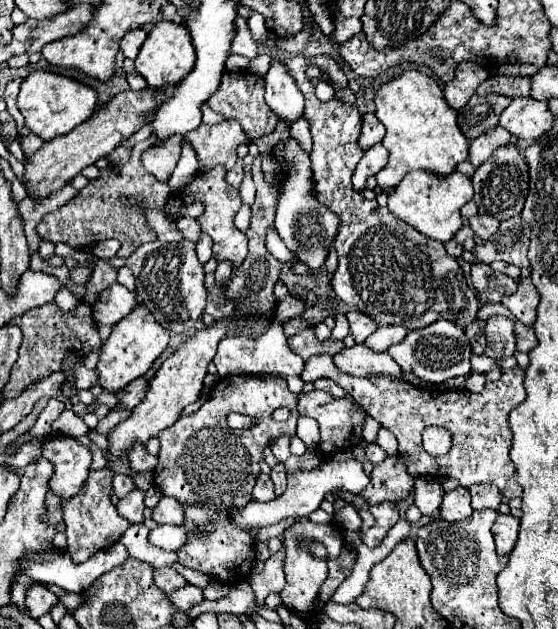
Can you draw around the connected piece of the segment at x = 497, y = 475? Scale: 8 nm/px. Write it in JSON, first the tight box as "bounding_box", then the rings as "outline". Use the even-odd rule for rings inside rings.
{"bounding_box":[302,356,526,498],"outline":[[[312,356],[306,360],[302,370],[304,382],[314,382],[318,378],[332,378],[346,392],[366,408],[370,416],[374,416],[386,430],[390,430],[398,440],[398,454],[406,464],[410,476],[434,476],[434,478],[454,478],[460,486],[468,488],[472,484],[490,482],[496,484],[506,498],[522,496],[522,486],[516,482],[516,466],[510,462],[510,440],[512,432],[508,428],[510,410],[526,398],[522,380],[524,370],[510,368],[502,370],[502,376],[496,382],[486,382],[480,394],[472,394],[468,390],[424,390],[412,384],[398,384],[386,376],[348,376],[340,374],[332,362],[332,356]],[[426,426],[442,426],[452,432],[452,448],[446,456],[430,456],[426,450],[420,450],[422,430]]]}

